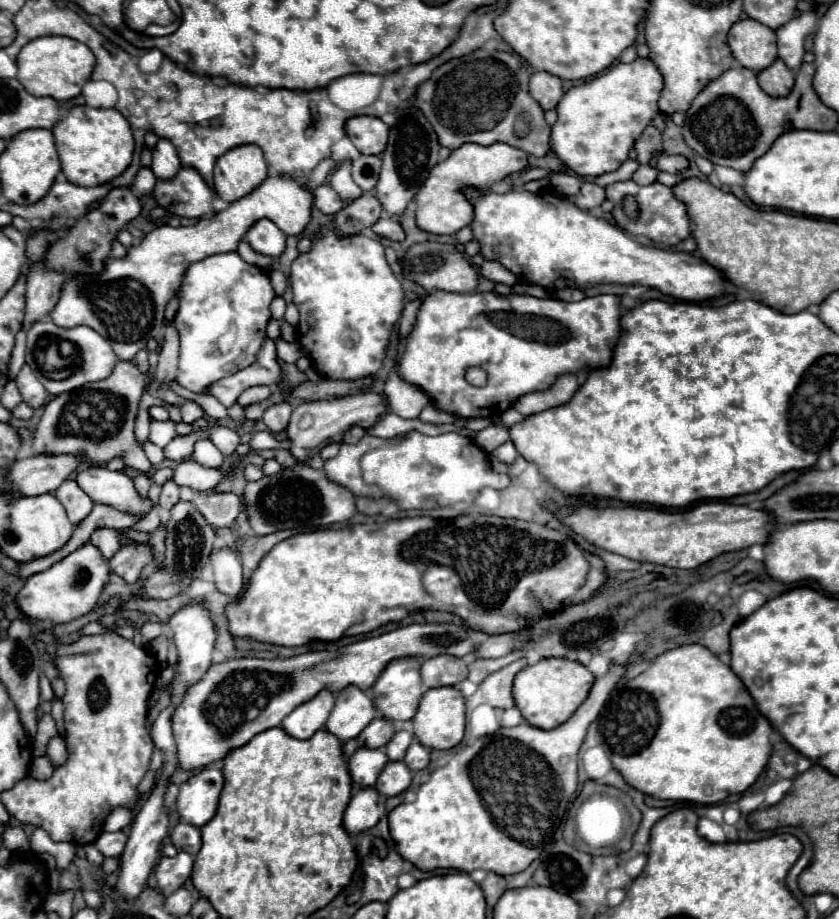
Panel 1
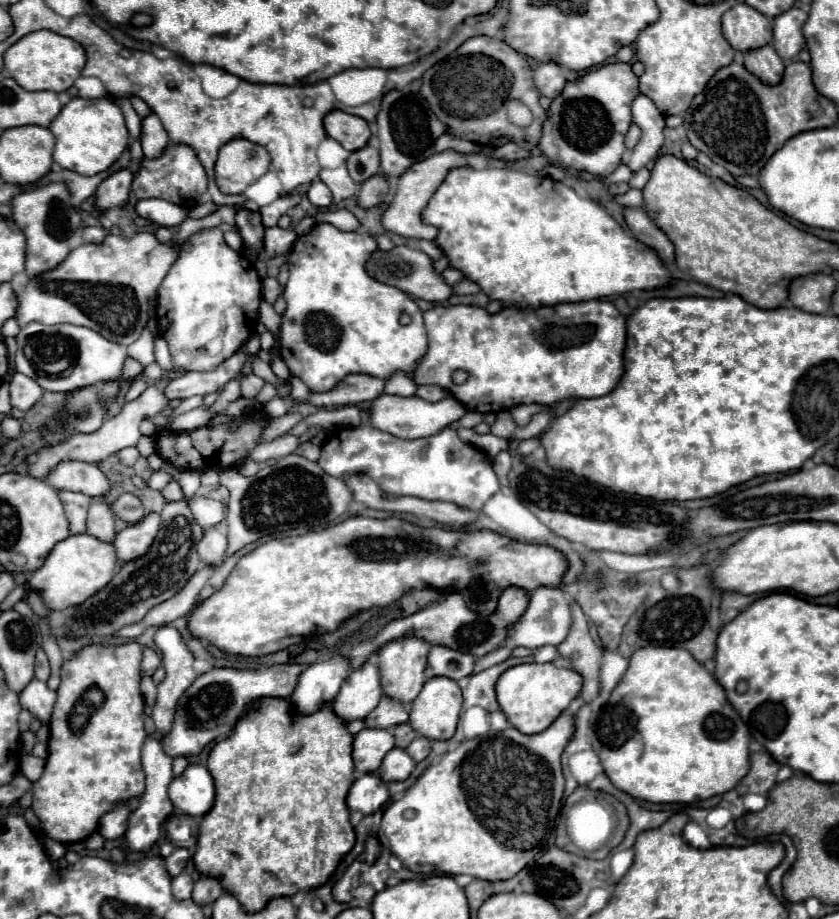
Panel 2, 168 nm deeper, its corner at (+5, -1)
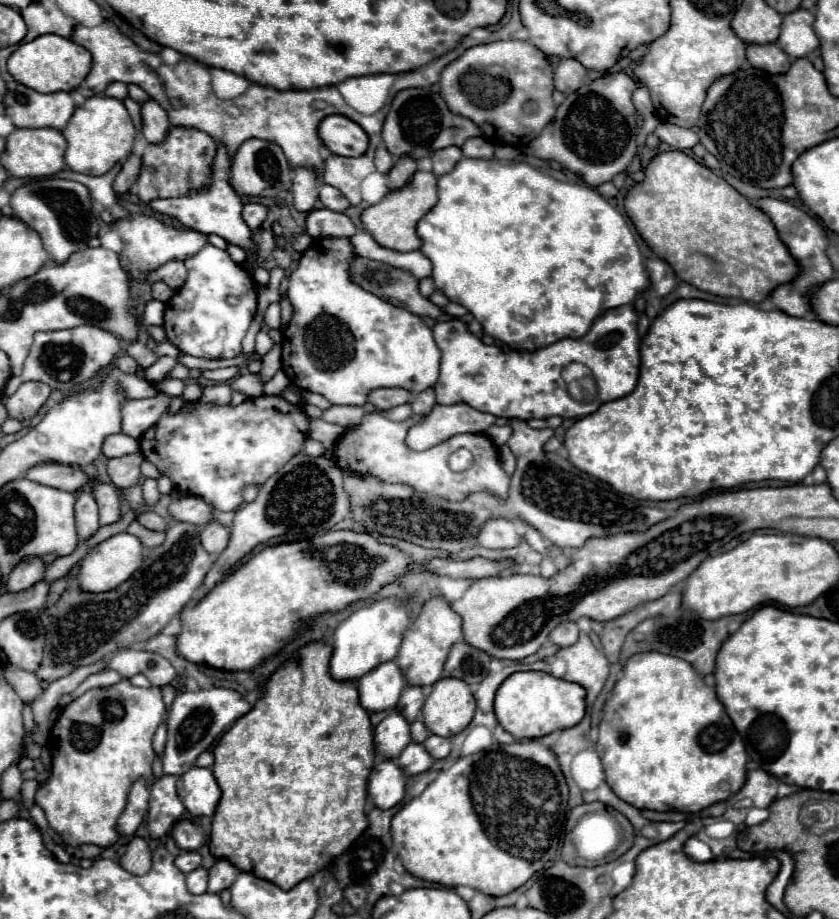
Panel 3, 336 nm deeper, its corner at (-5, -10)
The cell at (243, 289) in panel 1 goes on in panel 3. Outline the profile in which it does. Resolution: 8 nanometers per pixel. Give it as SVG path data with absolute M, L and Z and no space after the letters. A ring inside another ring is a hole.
M207 243L191 259L185 259L187 281L171 297L165 309L163 329L167 339L183 353L207 359L233 359L241 353L241 341L257 311L257 283L251 273L235 263L227 251ZM227 295L237 295L239 303L229 305Z

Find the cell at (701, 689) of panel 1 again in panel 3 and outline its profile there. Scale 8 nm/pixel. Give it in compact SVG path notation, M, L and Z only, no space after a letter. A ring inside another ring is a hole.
M655 651L633 655L627 661L623 677L617 681L603 709L597 753L613 793L637 809L697 813L735 795L747 779L747 751L743 739L739 731L735 731L729 715L725 715L715 687L709 687L691 663Z

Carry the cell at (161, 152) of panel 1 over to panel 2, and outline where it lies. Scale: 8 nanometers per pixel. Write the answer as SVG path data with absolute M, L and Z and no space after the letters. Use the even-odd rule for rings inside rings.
M153 112L149 116L145 116L141 124L143 124L143 128L141 128L141 138L139 140L143 144L143 154L147 158L155 158L169 144L169 136L167 136L161 120Z

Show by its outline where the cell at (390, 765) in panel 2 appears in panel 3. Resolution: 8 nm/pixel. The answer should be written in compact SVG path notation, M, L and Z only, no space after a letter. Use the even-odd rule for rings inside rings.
M409 743L401 751L401 755L395 759L395 763L399 763L399 767L403 767L403 773L407 777L413 777L413 775L427 771L433 765L433 759L421 743Z

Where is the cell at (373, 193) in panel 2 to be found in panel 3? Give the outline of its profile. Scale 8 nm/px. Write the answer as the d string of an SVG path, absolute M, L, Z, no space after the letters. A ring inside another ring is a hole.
M403 157L395 163L395 167L387 173L387 187L399 189L411 181L411 175L417 171L417 163L411 157Z

